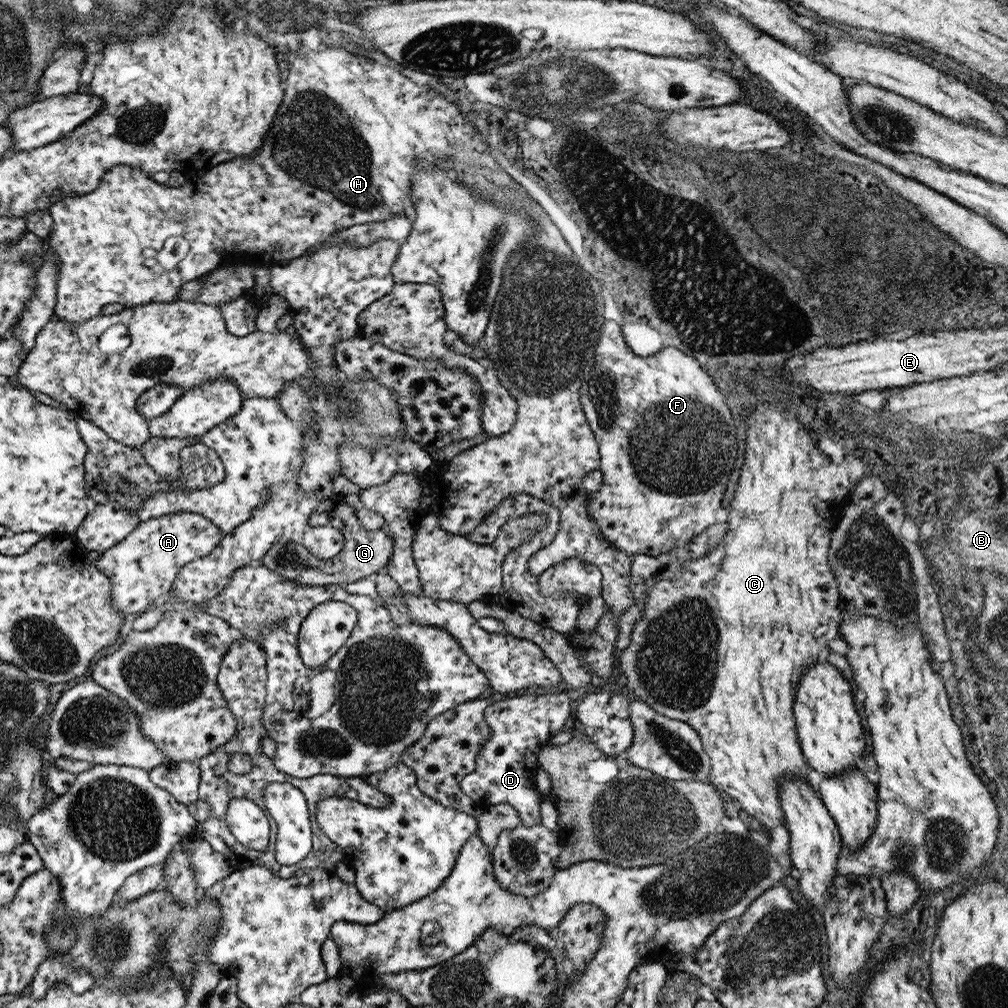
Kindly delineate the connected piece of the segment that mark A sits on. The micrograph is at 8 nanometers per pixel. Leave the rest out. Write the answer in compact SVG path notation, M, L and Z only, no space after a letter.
M174 513L141 522L124 540L91 563L110 580L117 611L139 615L171 590L177 574L189 562L210 554L220 544L220 529L201 514Z

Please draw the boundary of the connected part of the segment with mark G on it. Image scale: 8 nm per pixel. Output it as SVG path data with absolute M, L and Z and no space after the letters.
M330 498L324 499L310 515L310 526L334 526L345 538L343 549L332 558L322 559L314 556L305 546L299 542L279 542L275 544L263 556L262 565L271 571L284 576L288 582L298 582L303 585L326 586L364 580L366 576L375 576L377 573L385 573L393 553L393 536L389 528L384 524L378 530L365 530L355 515L355 510L345 501Z

